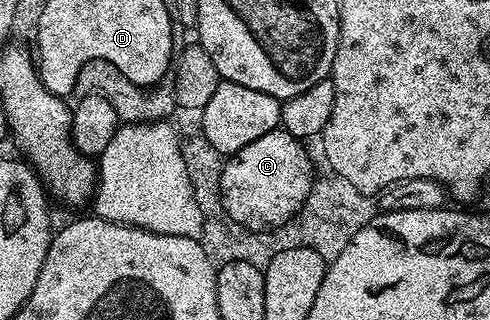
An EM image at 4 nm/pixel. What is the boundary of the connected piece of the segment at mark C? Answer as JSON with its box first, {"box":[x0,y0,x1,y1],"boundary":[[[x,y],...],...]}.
{"box":[220,127,314,231],"boundary":[[[278,127],[223,162],[220,191],[230,218],[247,229],[265,231],[284,225],[306,203],[314,170],[305,142]]]}

